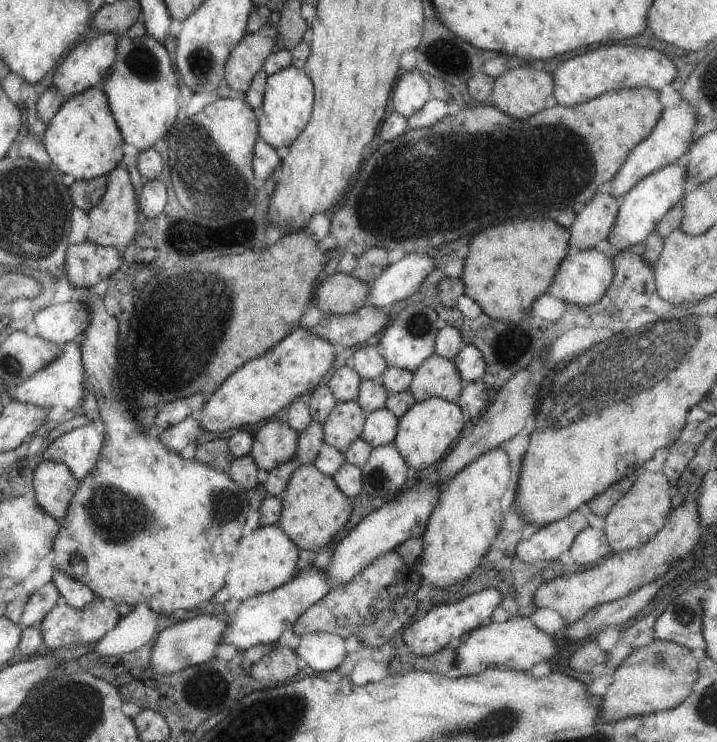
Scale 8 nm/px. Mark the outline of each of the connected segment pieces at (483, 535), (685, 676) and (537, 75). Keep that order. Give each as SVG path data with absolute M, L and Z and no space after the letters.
M499 447L483 452L446 482L441 494L439 494L435 508L427 518L425 530L420 536L411 536L405 542L401 542L399 546L394 548L395 554L399 554L399 558L405 562L405 566L419 566L423 571L424 583L433 588L447 588L465 580L479 566L481 558L495 540L495 536L499 534L499 525L503 516L499 499L505 492L507 482L509 482L507 454Z
M652 639L649 644L634 648L613 670L613 682L598 696L601 706L597 720L617 722L631 716L645 716L675 708L694 688L698 679L697 665L691 650L675 642Z
M511 65L505 74L494 79L483 73L474 74L467 80L466 89L477 104L489 103L493 108L511 118L527 120L529 116L545 108L545 100L553 90L553 80L550 74L544 71Z

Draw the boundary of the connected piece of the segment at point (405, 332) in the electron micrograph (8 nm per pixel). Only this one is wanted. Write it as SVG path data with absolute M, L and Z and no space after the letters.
M421 298L416 302L405 306L400 312L397 312L389 324L385 325L381 338L376 345L379 356L385 360L388 367L395 367L401 370L407 370L412 373L417 370L426 358L429 358L434 352L434 338L436 336L438 316L432 306Z

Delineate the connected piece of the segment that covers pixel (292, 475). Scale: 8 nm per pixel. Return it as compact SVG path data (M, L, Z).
M295 458L268 470L262 485L269 496L281 499L282 507L276 525L298 549L316 551L325 546L352 514L351 499L337 488L330 476L321 474L312 464L299 465Z

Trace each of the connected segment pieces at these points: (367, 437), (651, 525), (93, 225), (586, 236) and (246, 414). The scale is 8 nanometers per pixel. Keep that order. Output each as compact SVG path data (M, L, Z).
M385 407L366 415L360 437L371 446L378 447L393 442L398 418Z
M638 470L631 488L611 506L603 517L601 528L609 544L610 553L618 553L641 546L663 528L671 510L672 489L666 476L661 472Z
M116 166L105 175L105 178L107 178L107 184L103 196L86 212L89 219L86 241L97 246L111 246L115 250L123 250L127 248L127 244L133 240L137 232L138 206L125 167Z
M596 194L576 209L575 220L566 228L569 232L567 250L565 250L567 255L557 266L545 294L559 298L566 304L578 306L593 304L605 294L613 278L612 254L597 251L592 246L609 236L609 230L617 216L618 201L619 199L611 194Z
M297 326L265 354L245 362L223 379L217 390L208 395L200 408L201 428L207 432L236 430L241 426L257 424L272 414L282 413L283 409L303 392L324 382L331 372L335 355L333 346L329 342L309 334L306 328Z

